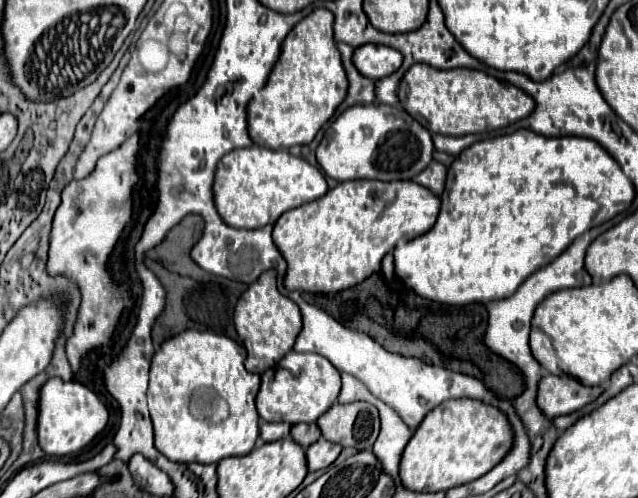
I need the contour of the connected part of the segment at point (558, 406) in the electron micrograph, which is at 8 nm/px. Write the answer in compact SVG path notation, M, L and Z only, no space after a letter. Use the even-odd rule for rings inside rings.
M546 374L542 382L538 382L538 406L546 418L556 418L582 408L590 400L598 398L600 392L602 388L582 386L570 376Z

